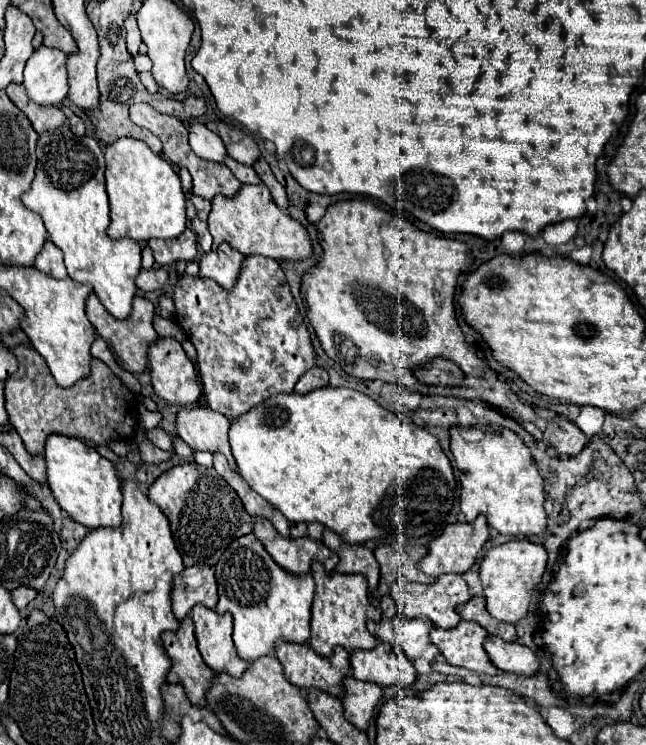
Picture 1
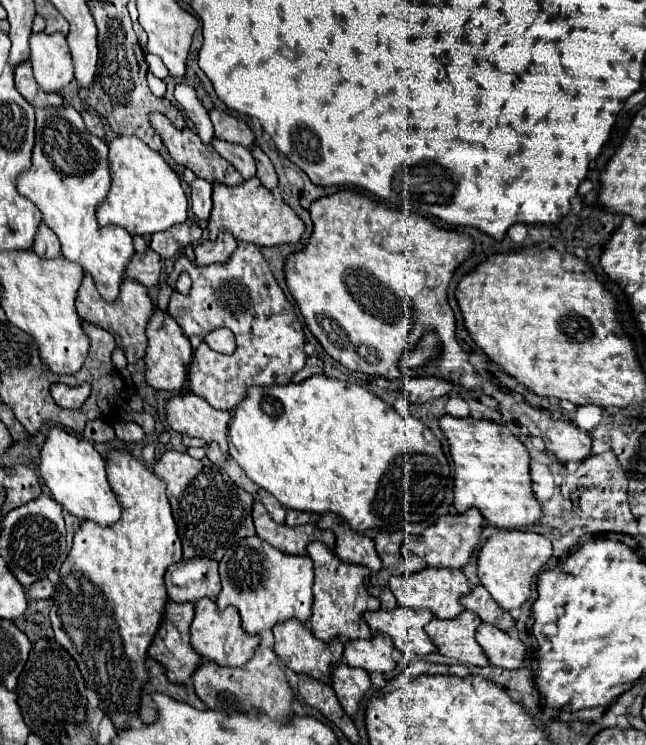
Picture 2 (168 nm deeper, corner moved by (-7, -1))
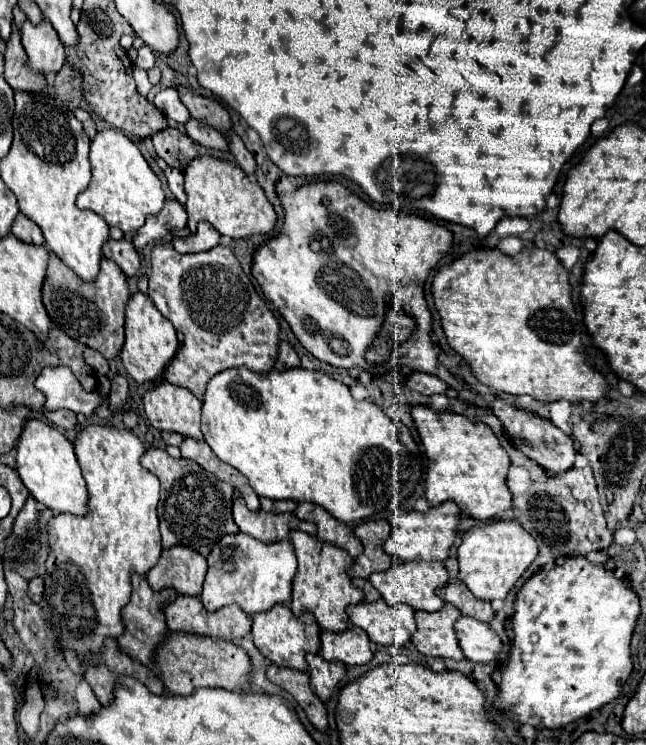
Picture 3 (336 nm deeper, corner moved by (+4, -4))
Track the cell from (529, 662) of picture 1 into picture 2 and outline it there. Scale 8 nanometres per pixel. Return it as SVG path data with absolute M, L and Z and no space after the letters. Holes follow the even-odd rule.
M481 623L475 633L477 643L485 651L489 663L501 669L519 669L525 663L525 645L521 639L497 629L495 625Z

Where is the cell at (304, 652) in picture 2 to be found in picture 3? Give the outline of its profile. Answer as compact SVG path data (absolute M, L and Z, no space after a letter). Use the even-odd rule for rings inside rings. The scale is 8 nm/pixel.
M276 604L270 612L254 614L252 616L252 638L256 648L266 656L266 660L274 662L276 666L284 668L294 668L294 670L308 670L306 664L306 654L318 654L320 650L320 626L312 618L312 614L294 618L292 610L284 604Z

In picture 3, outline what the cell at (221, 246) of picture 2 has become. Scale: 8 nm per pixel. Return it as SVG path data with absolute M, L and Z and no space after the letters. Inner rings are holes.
M200 222L196 234L190 234L188 238L176 238L172 244L180 254L206 252L212 250L216 244L220 244L220 234L208 222Z

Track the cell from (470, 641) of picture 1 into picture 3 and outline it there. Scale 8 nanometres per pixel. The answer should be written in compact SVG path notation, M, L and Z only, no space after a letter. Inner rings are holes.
M444 604L438 612L416 612L416 632L412 636L412 644L424 656L434 658L450 658L450 660L464 660L460 652L454 624L462 616L458 608L452 604Z

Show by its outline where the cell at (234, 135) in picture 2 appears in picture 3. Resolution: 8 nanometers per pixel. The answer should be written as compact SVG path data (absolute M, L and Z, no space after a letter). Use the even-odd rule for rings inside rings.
M178 88L180 98L184 102L184 106L190 110L194 120L202 120L212 128L218 128L218 132L226 134L228 130L232 130L232 122L230 122L230 114L226 112L226 108L212 100L212 98L202 98L198 94L192 94L186 88Z

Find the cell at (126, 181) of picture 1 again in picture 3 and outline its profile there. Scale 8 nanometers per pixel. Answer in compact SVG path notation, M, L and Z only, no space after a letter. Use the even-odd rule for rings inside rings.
M114 128L98 132L90 146L90 164L92 180L78 196L78 208L100 214L110 226L116 226L122 232L136 232L140 226L144 226L148 216L156 216L164 208L166 196L160 178L152 172L140 148L122 132Z

